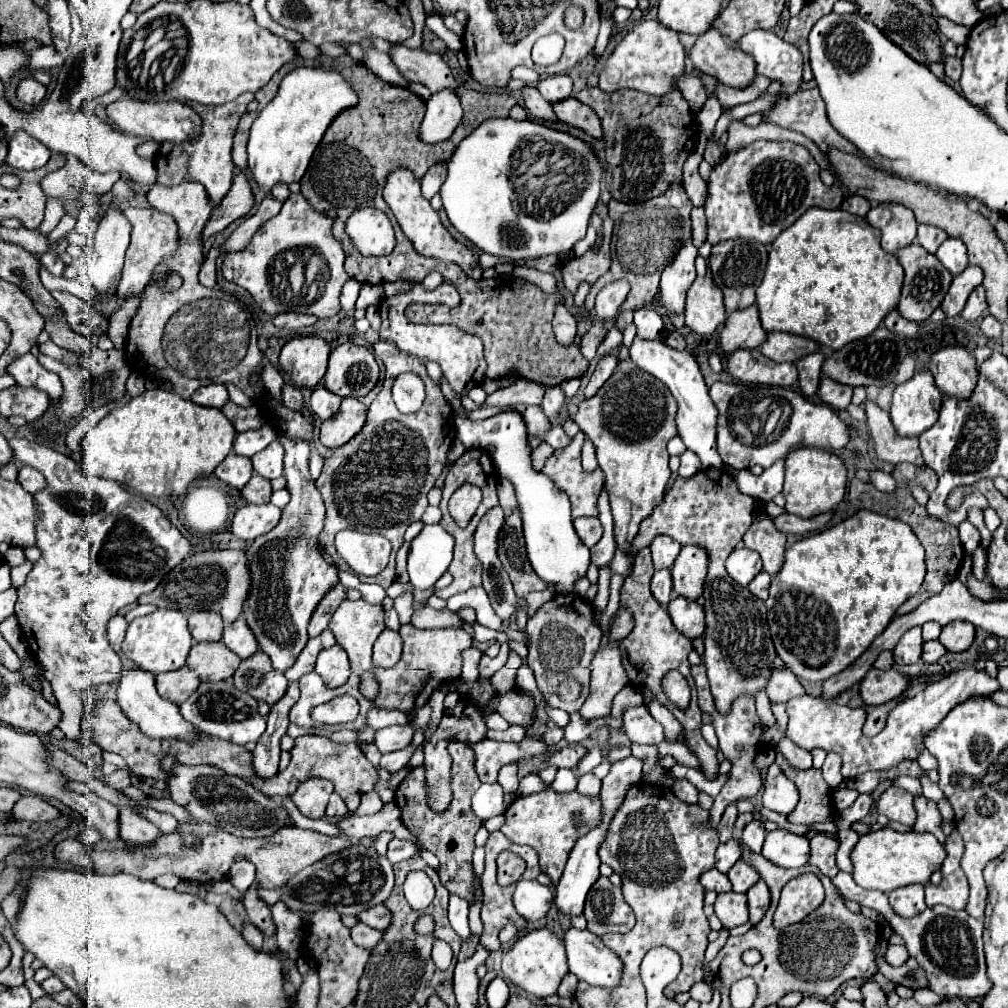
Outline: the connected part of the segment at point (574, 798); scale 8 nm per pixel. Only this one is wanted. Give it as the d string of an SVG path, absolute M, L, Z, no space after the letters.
M544 789L540 793L516 797L506 809L504 817L506 821L500 831L514 843L534 847L540 855L542 871L550 877L552 885L556 885L578 837L584 837L600 823L602 803L600 797L588 797L578 791L558 793L554 789Z

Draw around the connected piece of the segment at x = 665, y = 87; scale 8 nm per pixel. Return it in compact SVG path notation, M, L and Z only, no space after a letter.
M640 21L634 29L630 29L616 45L616 49L606 59L598 87L606 93L620 89L636 89L650 95L664 95L674 89L674 79L684 73L686 51L678 41L678 33L672 29L662 29L656 21Z

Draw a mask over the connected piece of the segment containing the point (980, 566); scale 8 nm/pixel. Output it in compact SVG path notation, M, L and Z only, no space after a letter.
M978 545L978 549L972 555L972 571L974 571L974 577L978 577L978 581L992 585L992 579L986 575L986 551L982 549L982 545Z

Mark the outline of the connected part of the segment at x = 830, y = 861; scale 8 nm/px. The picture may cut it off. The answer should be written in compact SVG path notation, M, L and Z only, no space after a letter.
M816 833L810 839L812 845L812 855L810 855L810 865L816 865L826 877L834 877L838 873L836 867L836 849L838 849L838 839L830 837L826 833Z

